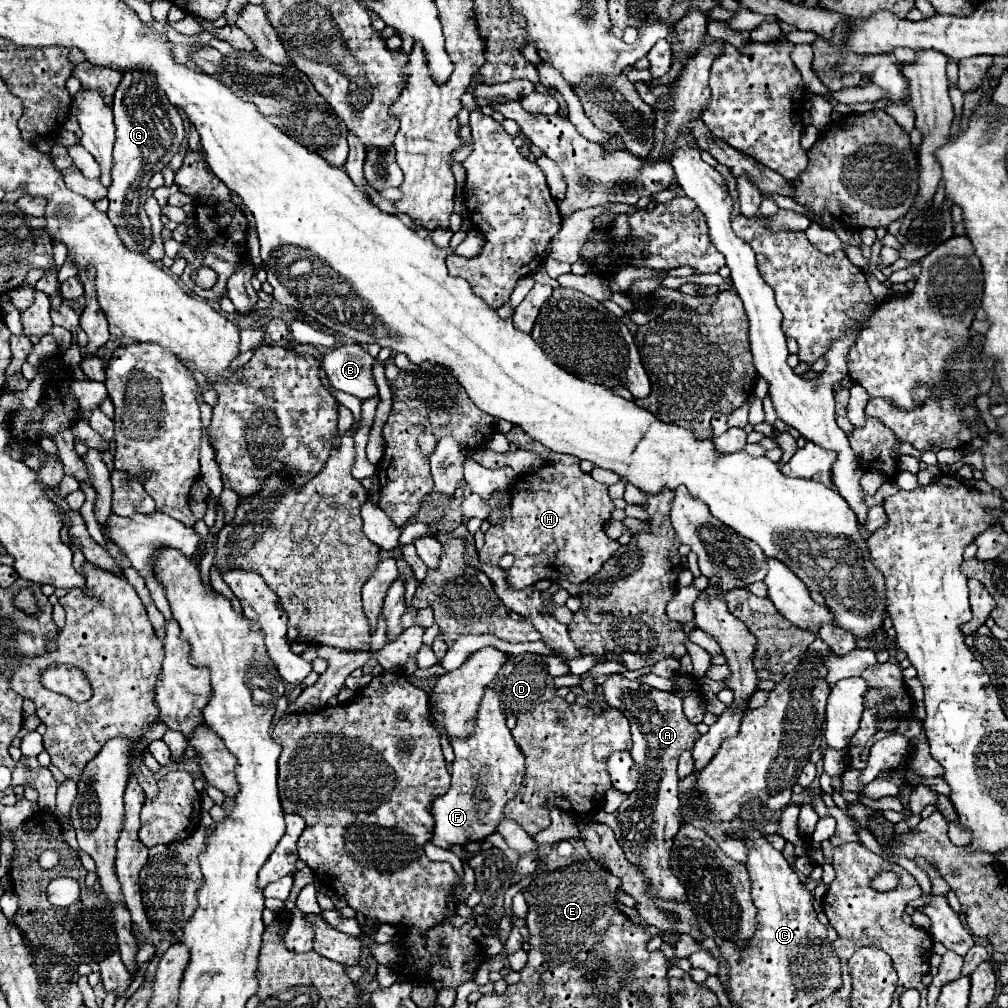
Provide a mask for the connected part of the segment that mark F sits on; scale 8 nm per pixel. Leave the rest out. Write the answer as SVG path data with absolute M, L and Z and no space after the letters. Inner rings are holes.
M486 688L478 718L474 722L474 734L466 740L452 740L452 748L456 754L456 760L452 764L452 784L450 790L434 800L432 814L436 820L434 828L434 838L432 844L444 850L450 850L452 846L460 846L464 852L462 862L466 864L474 852L468 852L464 846L470 842L484 842L486 836L494 834L500 820L504 820L502 808L504 804L512 798L512 790L520 784L520 776L524 772L524 756L520 748L516 746L510 730L506 728L506 718L500 710L500 698L492 688ZM488 768L486 774L486 784L484 784L484 800L490 800L492 806L486 812L484 818L478 818L478 802L476 802L476 792L478 792L478 778L480 770Z

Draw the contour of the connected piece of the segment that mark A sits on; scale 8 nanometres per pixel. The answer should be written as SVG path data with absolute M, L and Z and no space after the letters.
M614 674L604 682L604 700L608 706L618 708L630 720L632 726L632 750L630 756L638 764L640 782L636 790L620 804L616 814L604 814L598 810L594 820L608 824L620 848L624 850L626 860L636 866L642 876L650 882L648 896L660 900L688 902L684 886L672 872L670 850L676 832L680 830L680 800L678 800L678 776L676 764L684 750L692 750L694 742L700 738L700 732L692 722L686 720L682 712L682 700L672 692L662 692L642 684L638 678L628 680L622 674Z

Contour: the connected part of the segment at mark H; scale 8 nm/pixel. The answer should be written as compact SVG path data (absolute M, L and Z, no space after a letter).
M516 426L506 438L522 450L540 454L542 466L536 472L516 478L510 488L510 506L504 508L502 522L492 524L484 532L484 546L478 556L484 564L498 564L504 554L514 554L516 562L508 570L508 584L512 588L526 588L538 580L550 580L568 590L570 596L576 596L580 584L594 576L620 548L620 544L604 532L604 524L612 518L614 510L608 486L584 474L580 460L544 448Z

